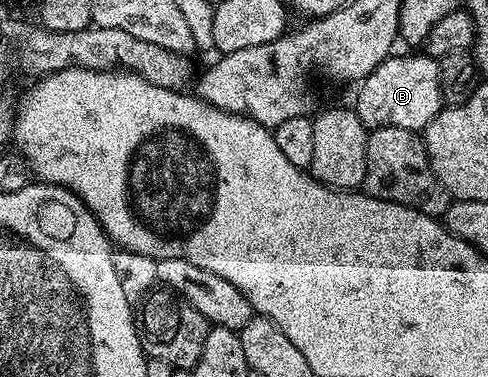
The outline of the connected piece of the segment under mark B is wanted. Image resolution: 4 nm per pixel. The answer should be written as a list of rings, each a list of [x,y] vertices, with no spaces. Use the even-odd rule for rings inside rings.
[[[390,55],[358,85],[353,107],[361,122],[369,130],[397,126],[419,132],[439,112],[443,95],[439,89],[439,62],[436,57]]]

